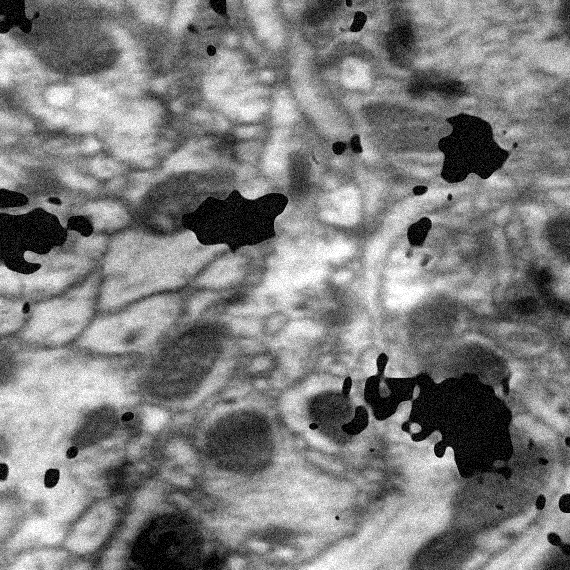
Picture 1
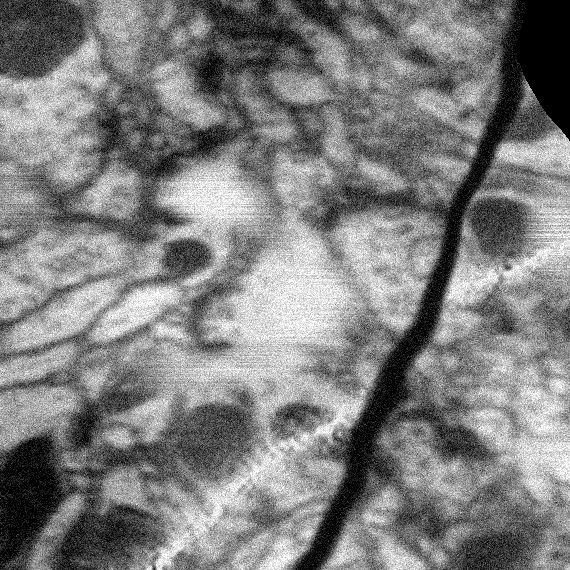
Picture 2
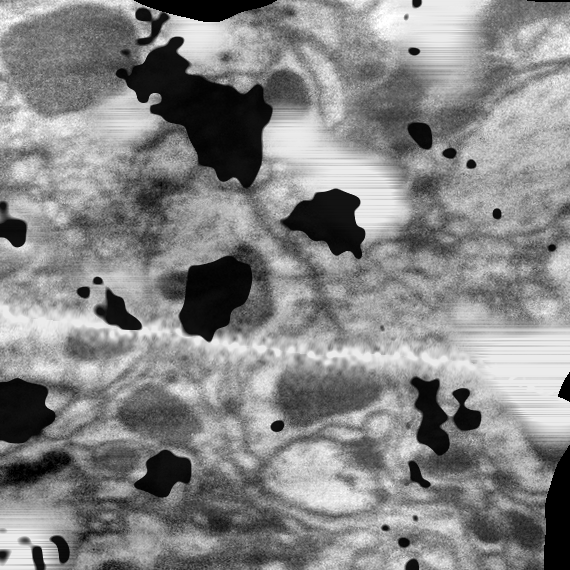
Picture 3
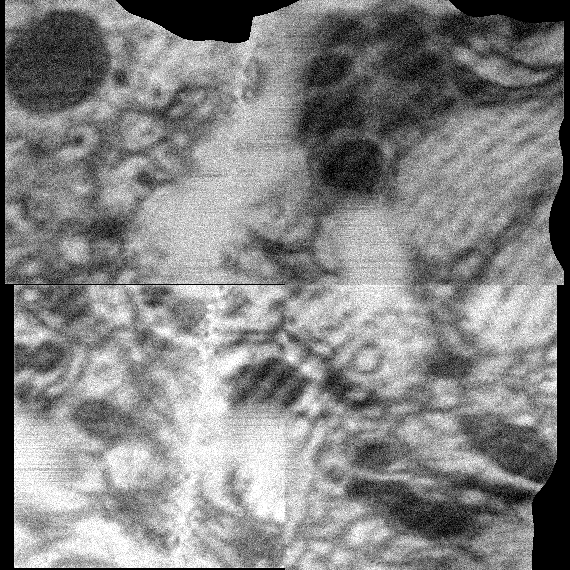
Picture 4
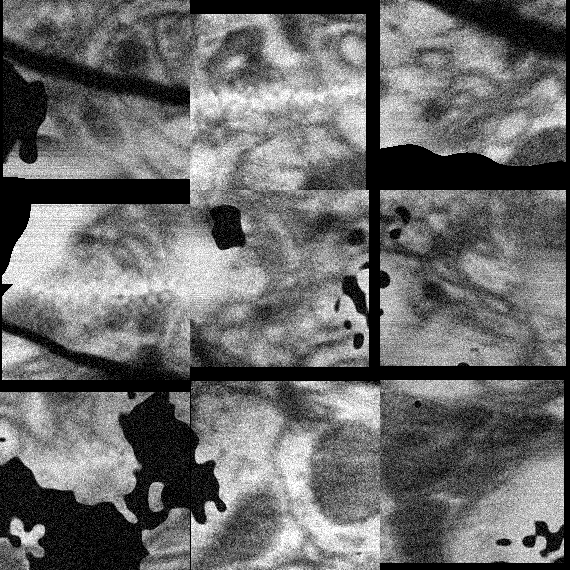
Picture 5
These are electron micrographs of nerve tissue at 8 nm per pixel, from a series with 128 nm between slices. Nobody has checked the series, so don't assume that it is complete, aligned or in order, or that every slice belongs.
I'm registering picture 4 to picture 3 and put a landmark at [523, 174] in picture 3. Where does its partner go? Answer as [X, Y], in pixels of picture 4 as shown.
[483, 176]

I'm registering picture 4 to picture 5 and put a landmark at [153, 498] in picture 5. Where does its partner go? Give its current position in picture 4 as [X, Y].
[396, 350]

